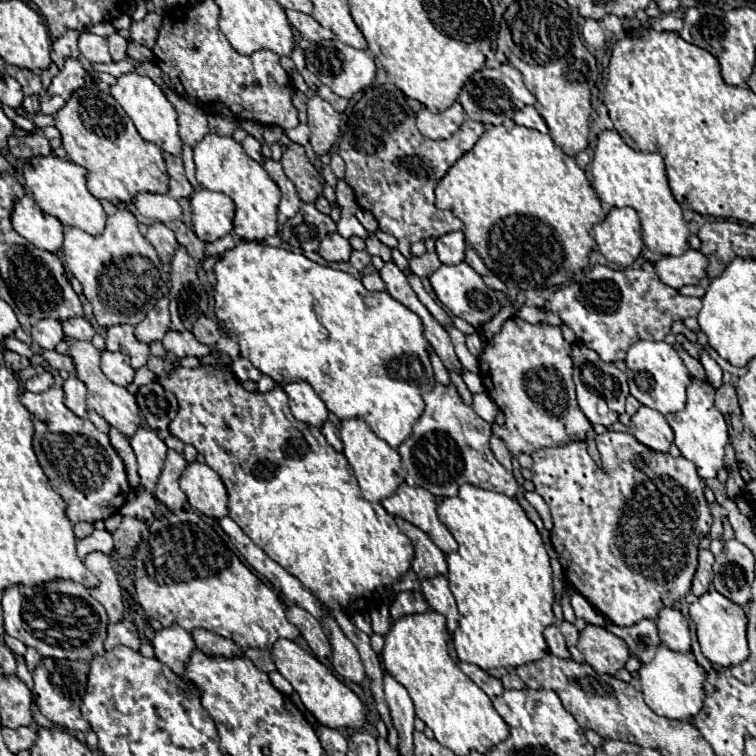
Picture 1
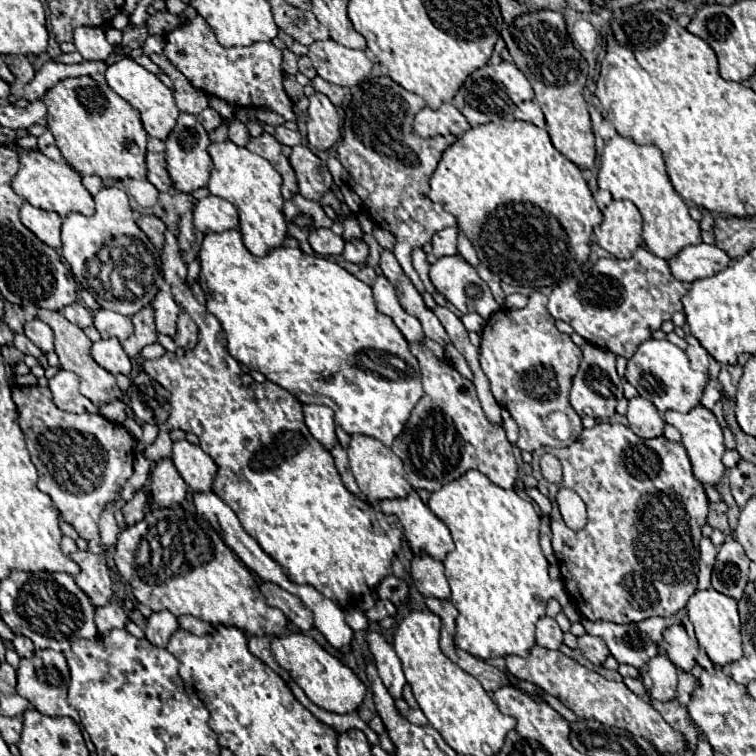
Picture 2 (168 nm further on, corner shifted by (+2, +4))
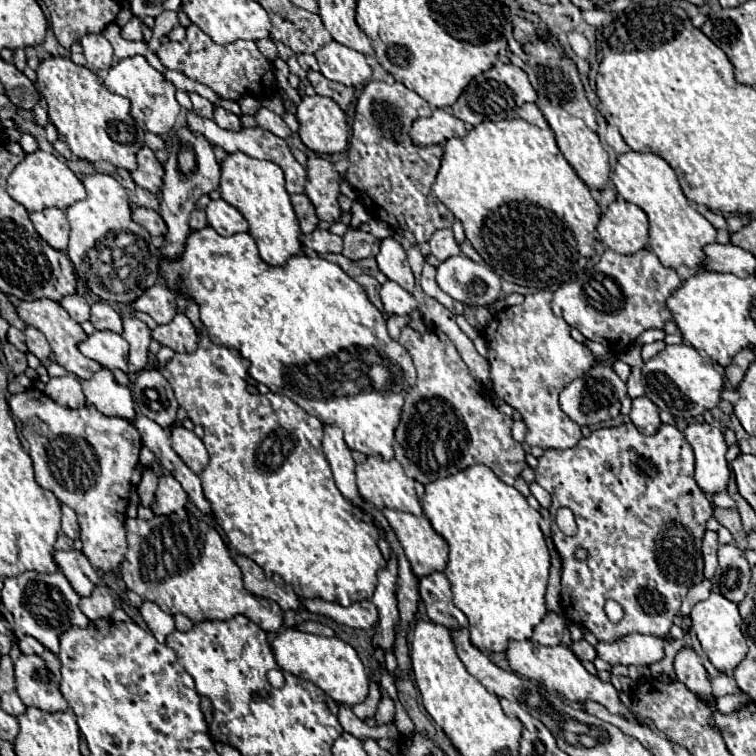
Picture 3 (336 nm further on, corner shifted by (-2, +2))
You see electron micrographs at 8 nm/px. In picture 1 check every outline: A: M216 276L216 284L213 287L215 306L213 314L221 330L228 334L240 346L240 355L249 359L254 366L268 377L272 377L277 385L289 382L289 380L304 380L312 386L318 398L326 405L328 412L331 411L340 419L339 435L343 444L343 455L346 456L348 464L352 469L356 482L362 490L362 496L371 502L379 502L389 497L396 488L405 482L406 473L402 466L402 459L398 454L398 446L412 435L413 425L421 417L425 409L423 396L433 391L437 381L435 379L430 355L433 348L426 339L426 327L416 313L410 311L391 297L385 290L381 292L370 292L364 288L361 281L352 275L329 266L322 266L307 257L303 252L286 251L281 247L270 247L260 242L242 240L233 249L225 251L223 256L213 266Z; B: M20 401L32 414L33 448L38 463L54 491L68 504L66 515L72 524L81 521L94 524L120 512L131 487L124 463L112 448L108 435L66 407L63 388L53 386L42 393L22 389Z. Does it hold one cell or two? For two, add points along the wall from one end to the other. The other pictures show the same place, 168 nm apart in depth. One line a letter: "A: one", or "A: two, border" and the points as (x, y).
A: two, border (340, 420), (350, 417), (360, 418), (380, 438), (396, 450)
B: one

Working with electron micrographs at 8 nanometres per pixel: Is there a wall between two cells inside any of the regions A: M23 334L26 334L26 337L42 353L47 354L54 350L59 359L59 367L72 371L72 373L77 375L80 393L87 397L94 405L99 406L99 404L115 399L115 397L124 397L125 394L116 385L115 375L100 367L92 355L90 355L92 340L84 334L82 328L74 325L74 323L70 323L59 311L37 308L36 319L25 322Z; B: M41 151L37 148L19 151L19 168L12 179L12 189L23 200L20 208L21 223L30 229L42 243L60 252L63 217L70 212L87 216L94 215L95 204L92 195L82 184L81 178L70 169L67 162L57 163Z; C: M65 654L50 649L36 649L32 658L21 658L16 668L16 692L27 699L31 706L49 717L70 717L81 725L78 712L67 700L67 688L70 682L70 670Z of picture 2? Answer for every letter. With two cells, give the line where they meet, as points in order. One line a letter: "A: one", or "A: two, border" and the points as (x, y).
A: two, border (36, 318), (42, 320), (52, 332), (54, 349)
B: two, border (23, 202), (27, 201), (33, 206), (45, 210), (53, 210), (62, 218)
C: one

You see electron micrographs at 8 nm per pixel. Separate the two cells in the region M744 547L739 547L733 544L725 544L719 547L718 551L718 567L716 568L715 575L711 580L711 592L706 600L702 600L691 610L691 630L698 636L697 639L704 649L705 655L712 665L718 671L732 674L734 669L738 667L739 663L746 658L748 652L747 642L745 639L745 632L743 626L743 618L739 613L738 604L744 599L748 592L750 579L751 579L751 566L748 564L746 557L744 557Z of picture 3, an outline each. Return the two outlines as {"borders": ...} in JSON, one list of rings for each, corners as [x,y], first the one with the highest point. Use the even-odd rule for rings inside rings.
{"borders":[[[[734,543],[721,545],[718,567],[711,580],[711,592],[720,593],[737,604],[740,604],[748,592],[751,579],[751,566],[744,554],[744,547]]],[[[710,592],[706,600],[702,600],[691,610],[691,630],[698,636],[697,639],[704,649],[705,655],[718,671],[732,674],[739,663],[746,658],[748,652],[743,626],[743,618],[739,613],[737,603],[726,599],[720,593]]]]}

